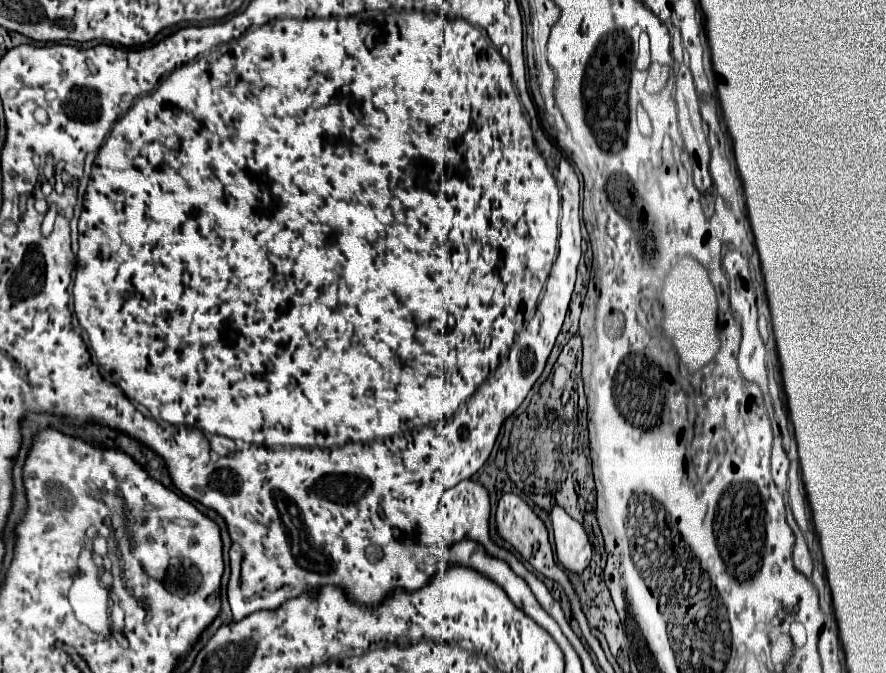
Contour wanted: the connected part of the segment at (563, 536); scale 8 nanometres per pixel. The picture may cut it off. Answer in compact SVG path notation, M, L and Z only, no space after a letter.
M558 506L552 510L552 524L560 566L570 574L580 576L592 558L592 544L588 540L586 528Z

